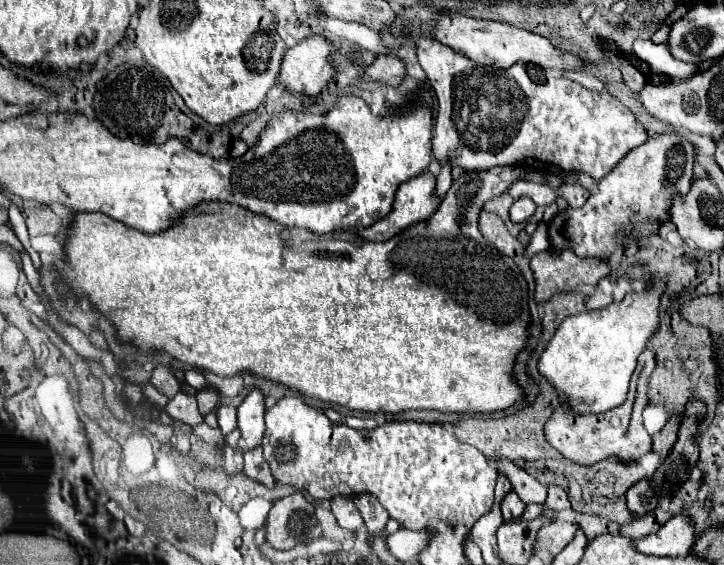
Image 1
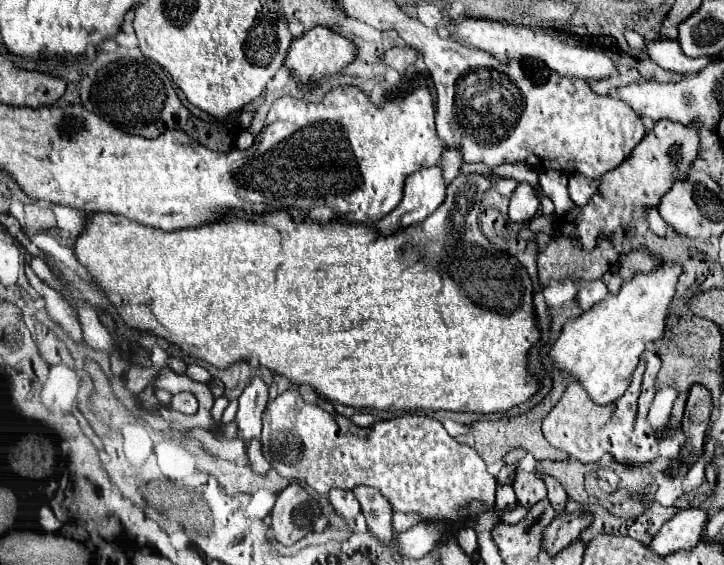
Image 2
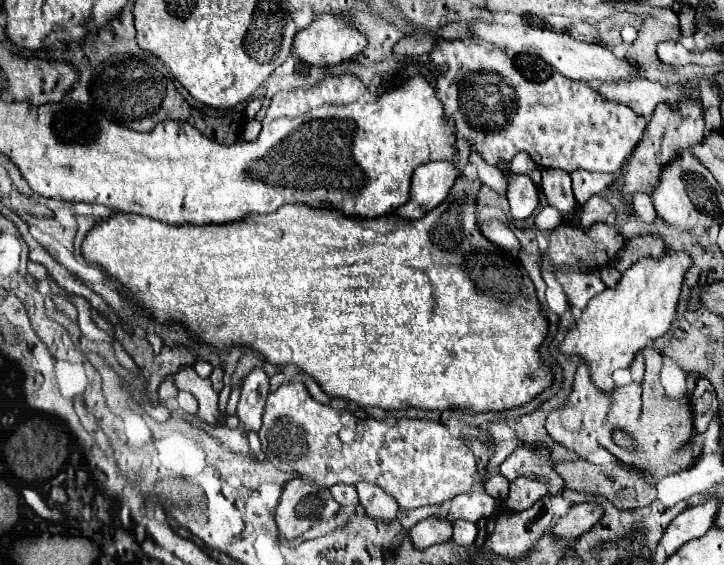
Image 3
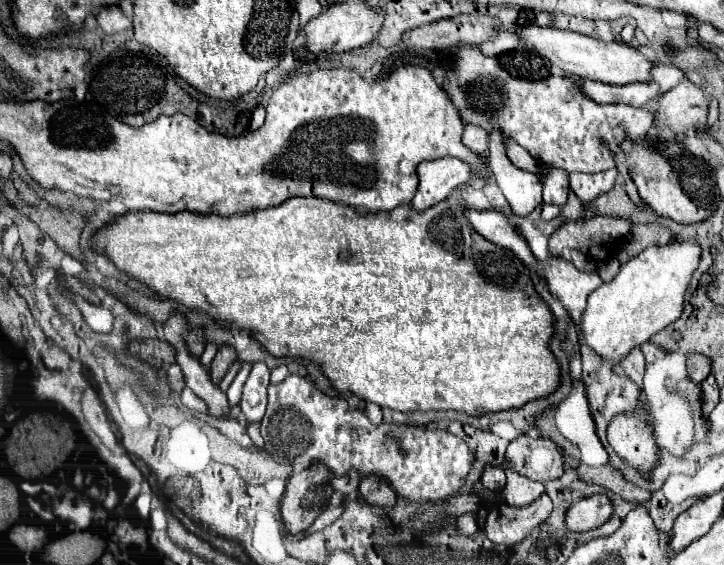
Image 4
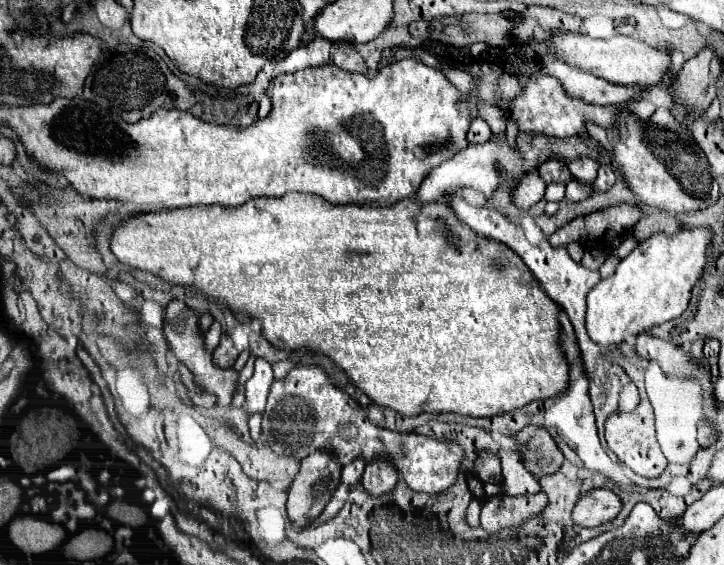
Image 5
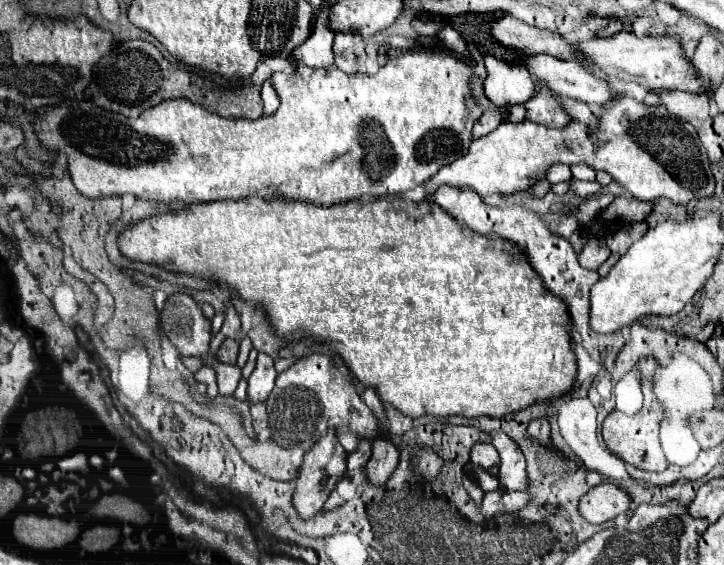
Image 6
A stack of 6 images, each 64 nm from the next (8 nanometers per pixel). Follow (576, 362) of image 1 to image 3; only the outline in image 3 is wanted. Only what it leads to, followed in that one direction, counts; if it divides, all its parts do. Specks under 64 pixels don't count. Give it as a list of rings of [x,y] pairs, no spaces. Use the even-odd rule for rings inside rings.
[[[664,250],[658,258],[642,258],[634,262],[622,272],[622,278],[614,288],[606,288],[588,302],[582,322],[568,332],[560,350],[570,358],[586,360],[590,364],[594,384],[600,390],[610,392],[616,386],[612,372],[618,368],[628,368],[634,354],[646,348],[648,340],[660,338],[676,320],[684,274],[690,266],[692,256],[684,250]]]

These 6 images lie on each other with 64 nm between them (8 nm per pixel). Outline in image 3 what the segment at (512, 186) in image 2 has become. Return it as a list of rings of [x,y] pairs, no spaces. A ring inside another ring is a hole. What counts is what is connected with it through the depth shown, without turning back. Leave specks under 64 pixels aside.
[[[470,154],[468,156],[470,166],[474,166],[478,170],[478,180],[490,188],[494,188],[500,194],[506,194],[506,180],[504,176],[498,172],[496,166],[488,164],[484,158],[480,158],[480,154]]]

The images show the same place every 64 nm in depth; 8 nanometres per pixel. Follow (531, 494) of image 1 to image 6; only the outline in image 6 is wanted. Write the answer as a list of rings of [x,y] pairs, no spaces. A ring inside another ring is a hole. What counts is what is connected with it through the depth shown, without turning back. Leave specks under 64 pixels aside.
[[[492,432],[492,446],[498,450],[500,466],[498,466],[498,480],[500,488],[504,490],[526,490],[526,462],[524,454],[518,444],[504,432]]]

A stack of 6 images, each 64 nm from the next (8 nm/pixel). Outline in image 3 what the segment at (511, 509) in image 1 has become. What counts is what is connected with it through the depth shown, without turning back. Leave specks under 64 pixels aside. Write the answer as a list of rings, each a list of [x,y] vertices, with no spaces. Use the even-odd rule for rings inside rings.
[[[496,474],[496,476],[486,478],[486,492],[492,498],[504,502],[506,500],[506,494],[508,494],[508,480],[502,474]]]

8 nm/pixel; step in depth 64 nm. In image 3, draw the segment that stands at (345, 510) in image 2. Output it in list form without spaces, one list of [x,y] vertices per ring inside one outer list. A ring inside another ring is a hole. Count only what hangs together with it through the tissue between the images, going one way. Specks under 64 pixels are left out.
[[[334,484],[334,486],[330,486],[330,494],[346,510],[352,510],[358,506],[358,494],[352,484]]]

